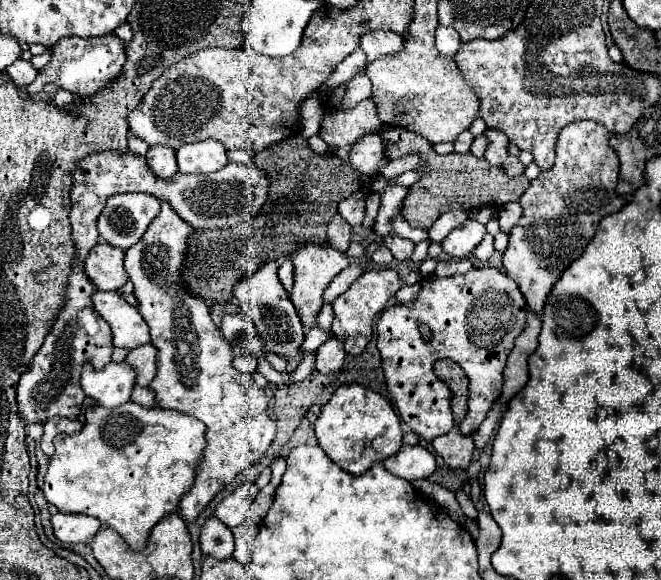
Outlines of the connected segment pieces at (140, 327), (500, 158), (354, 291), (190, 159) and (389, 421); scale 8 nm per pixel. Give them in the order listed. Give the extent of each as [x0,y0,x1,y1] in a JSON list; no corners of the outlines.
[[92,292,150,350],[484,130,508,166],[332,270,421,356],[176,140,228,174],[314,384,402,474]]

